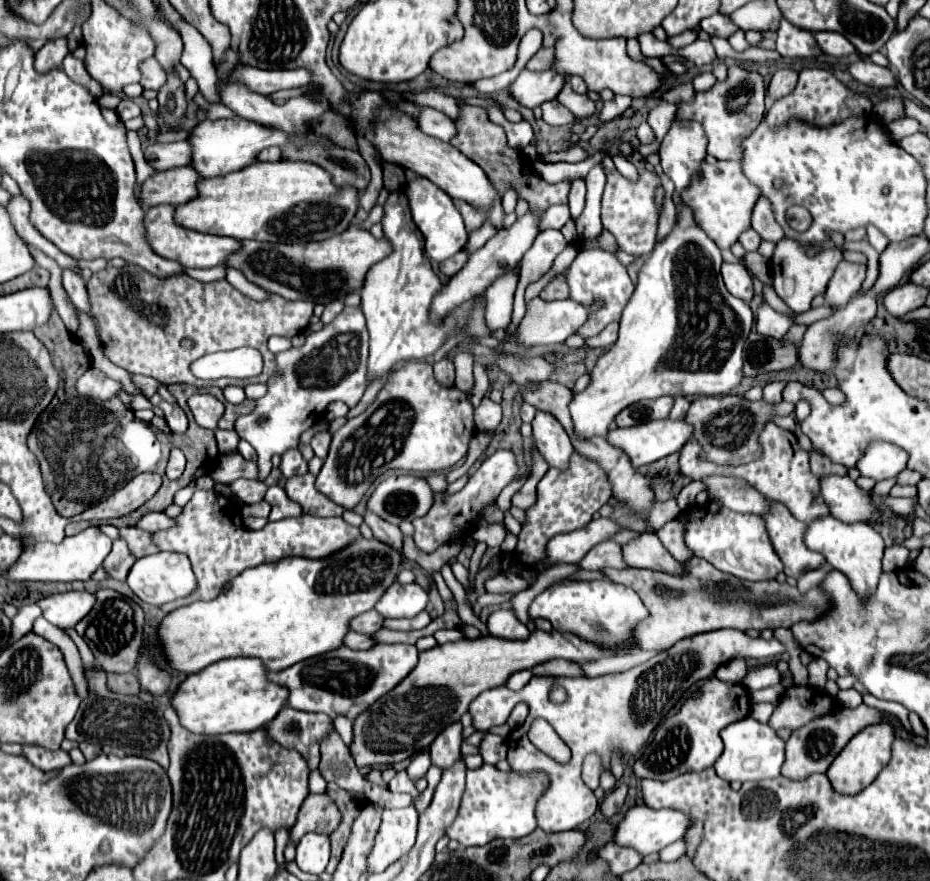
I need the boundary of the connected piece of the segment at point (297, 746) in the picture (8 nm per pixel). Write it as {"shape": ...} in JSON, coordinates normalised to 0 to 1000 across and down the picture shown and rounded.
{"shape":[[[306,801],[289,822],[283,824],[285,833],[294,842],[302,844],[304,849],[319,851],[330,863],[332,874],[343,869],[345,840],[349,840],[358,826],[360,824],[354,813],[319,808],[311,801]]]}

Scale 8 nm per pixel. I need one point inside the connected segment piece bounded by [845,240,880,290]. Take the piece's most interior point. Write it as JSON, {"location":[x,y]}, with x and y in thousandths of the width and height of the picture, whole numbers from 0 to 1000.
{"location":[938,289]}

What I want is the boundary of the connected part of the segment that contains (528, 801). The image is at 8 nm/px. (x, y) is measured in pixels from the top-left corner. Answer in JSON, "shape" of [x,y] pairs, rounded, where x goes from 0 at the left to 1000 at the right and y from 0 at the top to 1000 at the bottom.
{"shape":[[[528,867],[513,874],[502,874],[502,894],[489,933],[481,940],[481,949],[496,960],[519,960],[532,951],[560,951],[575,942],[575,910],[584,897],[584,879],[558,881],[552,876],[537,876]]]}

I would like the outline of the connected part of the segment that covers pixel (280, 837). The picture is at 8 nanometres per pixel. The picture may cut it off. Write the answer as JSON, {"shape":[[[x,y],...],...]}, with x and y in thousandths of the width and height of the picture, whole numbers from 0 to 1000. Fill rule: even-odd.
{"shape":[[[300,940],[300,942],[296,944],[296,953],[298,953],[298,965],[296,965],[296,969],[298,969],[298,978],[304,981],[304,978],[306,978],[306,974],[304,974],[304,965],[306,965],[309,956],[311,956],[311,947],[309,947],[309,942],[306,942],[306,940]]]}

